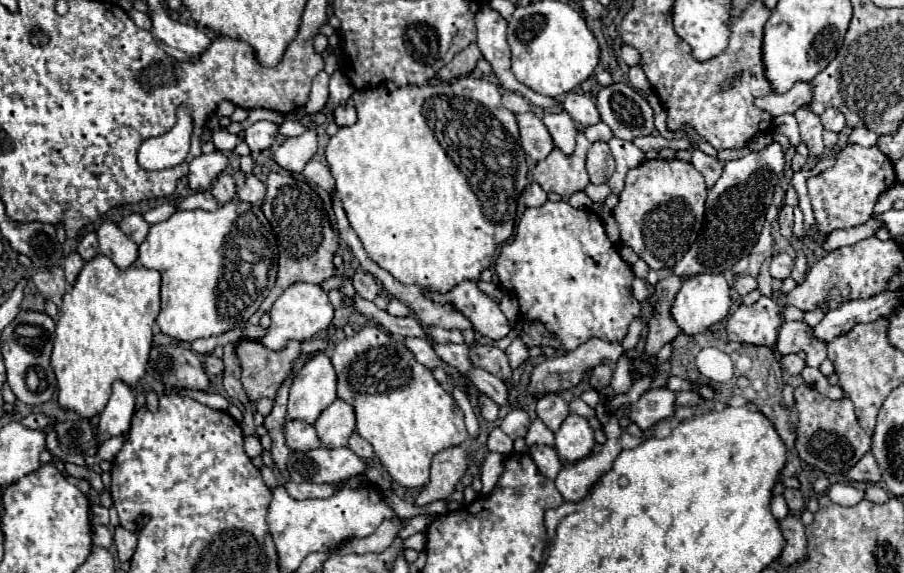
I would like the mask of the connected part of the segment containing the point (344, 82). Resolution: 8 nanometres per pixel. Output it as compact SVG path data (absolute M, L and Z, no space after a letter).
M335 71L331 75L331 83L329 83L329 101L323 111L333 111L339 103L347 101L353 95L353 91L355 91L355 87L351 87L349 79L341 71Z

